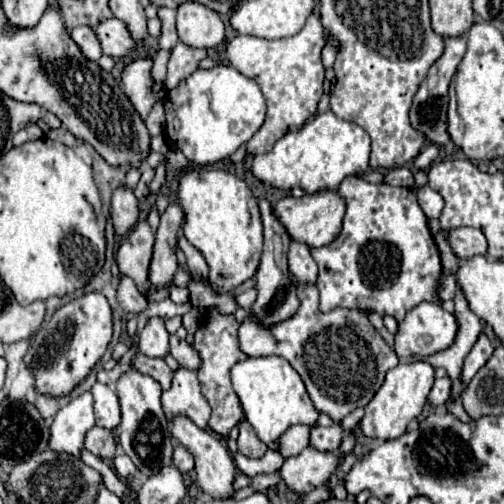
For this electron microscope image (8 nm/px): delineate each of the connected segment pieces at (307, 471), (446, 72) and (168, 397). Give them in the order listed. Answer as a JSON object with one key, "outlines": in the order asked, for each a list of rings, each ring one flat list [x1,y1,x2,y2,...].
{"outlines":[[[308,446,298,456,292,456,284,462,280,476,292,492,306,494,324,484,334,474,336,466,338,458,334,452,320,452]],[[466,36,446,38,444,44,446,44,444,54,430,68,426,80,420,84,420,88,418,88,416,96,414,96,414,102,412,102,412,108,410,108,410,124,430,144,442,146,448,154,456,154,458,152,458,146,452,142,452,138,448,134,448,86,450,86,450,80,452,80,452,76,454,76,454,72,456,72,456,68,460,64,460,60,464,58,464,52,466,52]],[[178,368,174,372,172,388,162,392,162,408,168,420,176,414,184,414,192,418,198,428,206,428,212,412,208,408,208,400,204,400,196,372,186,368]]]}

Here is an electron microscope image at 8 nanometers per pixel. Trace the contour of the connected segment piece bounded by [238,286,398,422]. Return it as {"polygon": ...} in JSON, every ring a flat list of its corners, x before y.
{"polygon":[[298,286,298,298,300,298,300,310,290,320,284,320,280,324,266,328,248,316,240,324,240,330,238,330,240,348,248,356,282,356,282,358,286,358,296,368,296,372,302,376,316,410,322,414,328,414,334,422,340,422,354,408,366,406,374,398,374,394,378,392,378,388,384,382,386,372,398,364,398,358,396,358,394,350,382,340,382,336,374,330,374,326,362,312,332,310,328,314,322,314,318,310,318,290,314,286]]}

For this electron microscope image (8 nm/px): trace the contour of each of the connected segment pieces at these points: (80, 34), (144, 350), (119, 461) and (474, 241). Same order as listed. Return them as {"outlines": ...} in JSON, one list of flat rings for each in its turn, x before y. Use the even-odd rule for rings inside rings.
{"outlines":[[[80,26,80,28,74,28,70,32,72,40,78,44,78,48,84,52,84,56,88,60,98,60,102,56,102,50,100,50,100,42,94,34,94,30,90,26]],[[154,316,148,320,146,328,140,332,140,342,138,342,138,350,144,356,152,356,152,358,164,358,170,350,168,344,168,332,164,328,164,320]],[[118,452,118,456,114,458,114,470,116,470,116,474,118,474,122,480,124,480,124,478,130,478,132,474,138,472,136,466,132,464,132,460,128,460,128,456,122,454,122,452]],[[454,228,450,230,450,244,458,258,468,260,472,256,486,256,486,236,476,228]]]}

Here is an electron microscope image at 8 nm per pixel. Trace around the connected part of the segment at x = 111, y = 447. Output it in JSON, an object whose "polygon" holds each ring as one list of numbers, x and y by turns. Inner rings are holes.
{"polygon":[[94,426,94,428,86,434,84,448,86,448,86,450,90,450,92,454,100,456,100,458,110,458,110,460,112,460,112,458,116,456,118,442,116,442,116,438,114,438,112,430]]}

